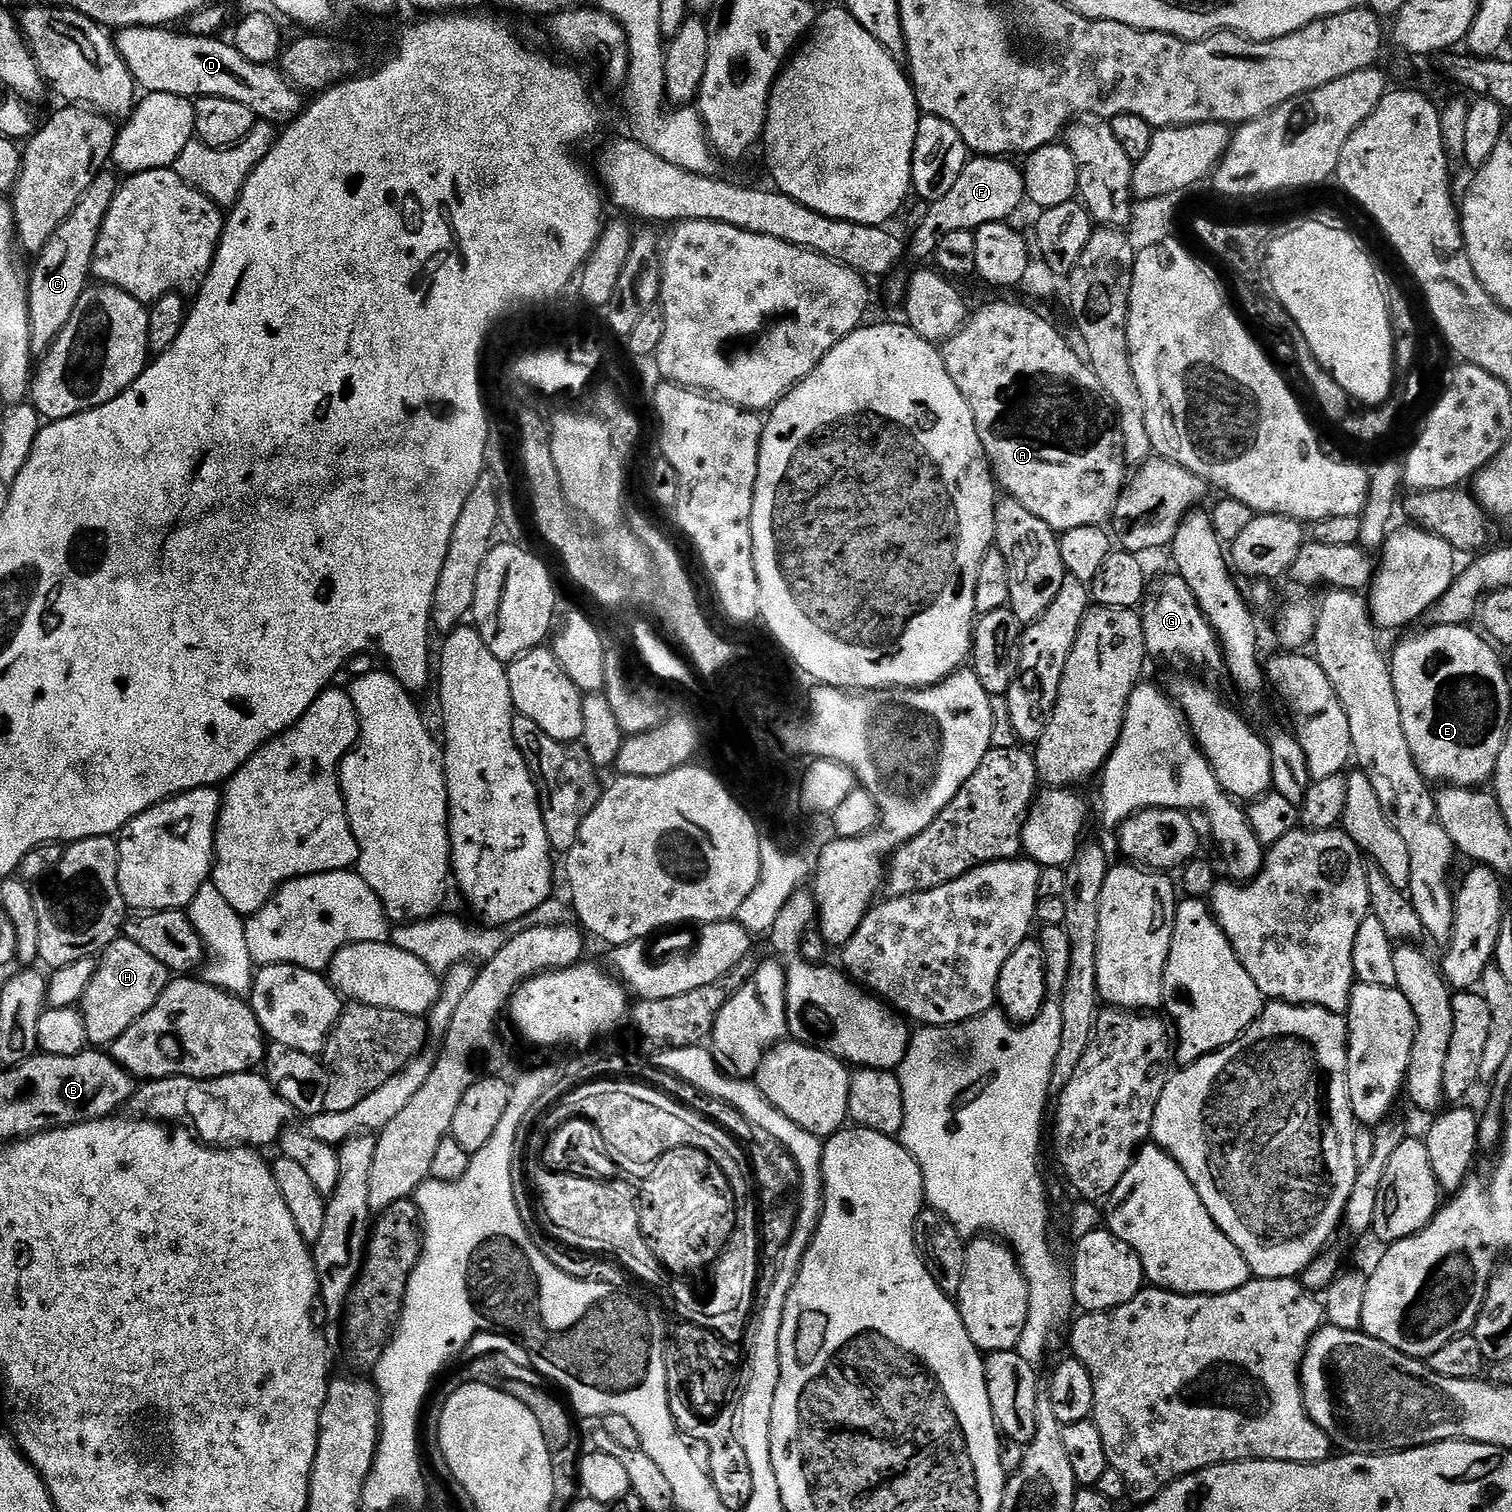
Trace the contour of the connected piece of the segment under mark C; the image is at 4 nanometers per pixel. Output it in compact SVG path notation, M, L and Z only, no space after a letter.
M105 170L90 182L90 190L82 194L78 206L68 215L66 222L54 232L50 242L35 257L36 265L31 265L28 277L28 313L30 314L30 350L33 357L43 358L50 346L62 334L66 322L74 314L74 306L78 306L78 298L82 298L84 289L89 287L93 279L92 263L94 250L98 246L98 234L102 230L102 222L106 222L106 214L110 210L110 202L114 202L118 180Z

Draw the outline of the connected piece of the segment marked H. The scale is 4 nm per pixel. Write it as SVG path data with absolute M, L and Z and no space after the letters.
M126 939L115 940L109 948L104 949L98 957L96 973L90 978L85 994L78 1007L86 1022L88 1043L92 1046L111 1046L115 1040L122 1038L154 1002L166 990L170 973L166 966L158 962L142 946Z

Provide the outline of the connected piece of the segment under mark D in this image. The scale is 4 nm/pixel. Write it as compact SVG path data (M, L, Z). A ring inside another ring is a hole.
M161 26L121 28L115 33L118 54L145 93L230 98L230 102L242 102L257 118L273 126L287 126L304 111L305 97L281 74L279 67L242 58L235 44L227 39L172 31L176 30Z

